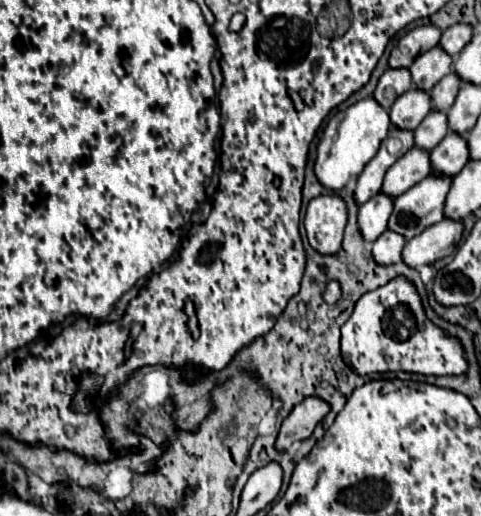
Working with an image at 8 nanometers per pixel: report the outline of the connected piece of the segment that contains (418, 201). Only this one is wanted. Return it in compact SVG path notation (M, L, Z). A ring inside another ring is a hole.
M427 176L405 194L393 200L393 214L389 230L405 236L407 240L421 234L425 228L443 220L443 204L449 192L451 178Z

